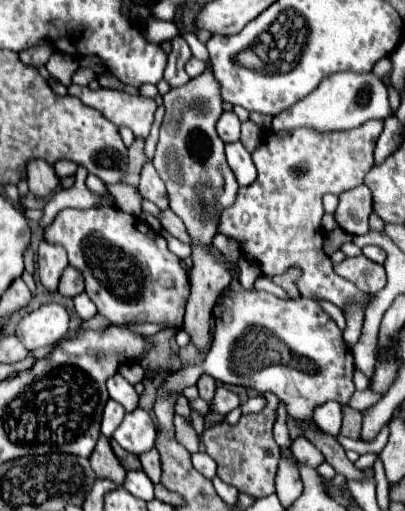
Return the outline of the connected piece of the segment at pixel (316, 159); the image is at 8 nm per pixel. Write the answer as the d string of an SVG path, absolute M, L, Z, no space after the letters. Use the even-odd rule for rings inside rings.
M371 119L361 127L329 133L311 129L269 133L265 143L253 151L257 179L253 185L241 187L239 199L223 209L219 233L235 237L241 249L257 259L261 273L267 277L281 275L289 265L301 265L303 275L297 281L301 297L327 299L337 307L343 307L355 297L367 305L369 295L339 277L323 251L321 197L325 193L343 193L363 183L365 173L373 167L373 149L383 131L383 123Z

